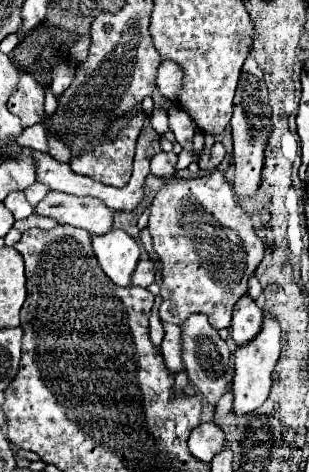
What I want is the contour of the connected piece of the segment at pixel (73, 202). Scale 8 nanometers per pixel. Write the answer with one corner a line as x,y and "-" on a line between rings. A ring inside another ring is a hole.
50,192
42,204
36,206
38,216
56,218
58,224
84,228
94,236
102,236
112,228
112,210
98,198
78,198
64,192

